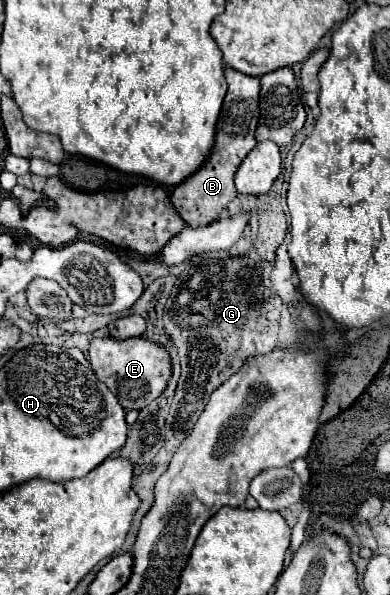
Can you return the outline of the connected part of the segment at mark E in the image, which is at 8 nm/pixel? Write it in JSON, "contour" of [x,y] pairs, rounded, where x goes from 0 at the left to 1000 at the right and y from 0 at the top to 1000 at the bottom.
{"contour":[[[331,568],[331,571],[238,571],[228,578],[223,605],[233,608],[249,635],[274,645],[274,652],[300,666],[305,679],[321,689],[362,689],[392,676],[428,649],[438,632],[433,595],[403,575],[377,568]]]}

